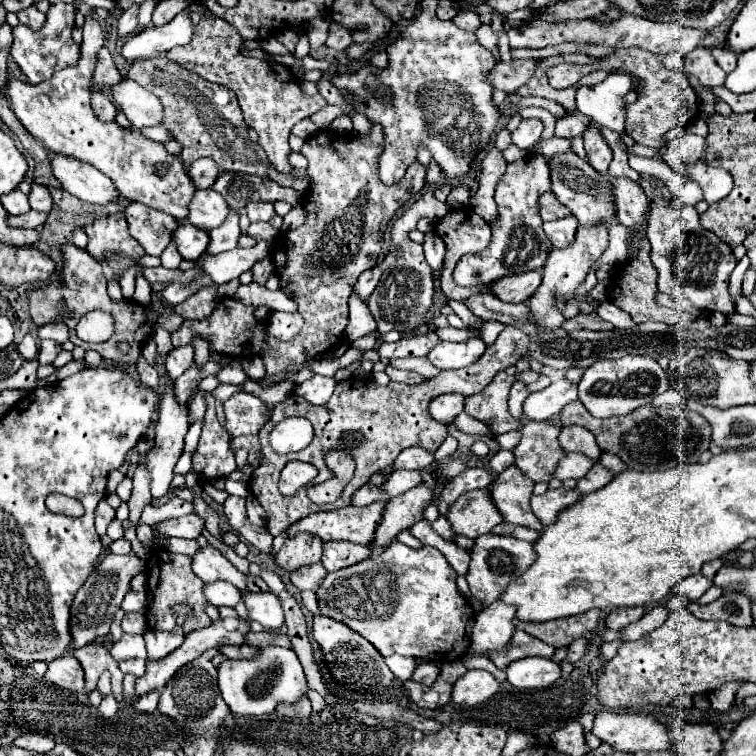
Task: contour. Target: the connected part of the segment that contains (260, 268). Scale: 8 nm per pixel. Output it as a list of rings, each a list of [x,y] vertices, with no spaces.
[[[260,260],[252,266],[252,276],[258,286],[266,286],[266,280],[274,274],[274,262],[272,260]]]

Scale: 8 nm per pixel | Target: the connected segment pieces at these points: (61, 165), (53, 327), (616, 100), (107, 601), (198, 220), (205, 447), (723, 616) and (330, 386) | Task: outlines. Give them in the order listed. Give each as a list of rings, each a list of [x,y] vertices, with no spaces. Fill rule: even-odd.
[[[54,154],[52,170],[54,170],[54,176],[62,182],[62,188],[84,202],[102,206],[102,204],[114,204],[120,200],[120,194],[114,188],[112,180],[90,164]]]
[[[46,324],[46,326],[40,326],[38,328],[38,336],[40,338],[50,338],[50,340],[56,340],[60,344],[68,342],[68,326],[66,324]]]
[[[610,74],[600,84],[578,88],[576,108],[590,116],[592,122],[622,134],[626,124],[624,96],[630,92],[630,86],[628,74]]]
[[[134,552],[126,556],[108,554],[94,572],[88,576],[88,580],[78,590],[72,610],[70,610],[70,632],[72,632],[72,648],[80,648],[82,644],[106,636],[110,632],[110,624],[114,620],[116,610],[120,610],[120,604],[124,600],[124,594],[130,590],[130,578],[140,574],[146,568],[146,562],[142,562]]]
[[[212,188],[198,190],[190,202],[190,214],[188,222],[198,226],[200,230],[210,232],[212,228],[222,226],[226,214],[228,214],[228,204],[222,194],[218,194]]]
[[[206,394],[206,402],[208,410],[204,416],[204,428],[198,448],[192,456],[192,468],[200,472],[206,480],[216,480],[226,478],[238,466],[234,460],[234,452],[230,450],[230,434],[216,420],[216,402],[212,394]]]
[[[732,594],[732,596],[720,596],[718,600],[702,606],[698,602],[691,601],[687,609],[700,620],[724,620],[734,626],[752,626],[752,614],[750,614],[750,598]]]
[[[316,374],[316,376],[312,376],[310,380],[306,380],[304,384],[296,386],[294,394],[306,398],[306,400],[312,402],[312,404],[326,404],[326,402],[330,400],[334,388],[336,388],[336,380],[334,380],[334,378]]]

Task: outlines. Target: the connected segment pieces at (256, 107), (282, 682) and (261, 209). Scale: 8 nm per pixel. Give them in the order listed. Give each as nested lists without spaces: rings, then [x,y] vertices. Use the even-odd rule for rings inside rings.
[[[202,18],[196,24],[194,38],[186,46],[168,50],[166,56],[184,66],[186,70],[196,72],[198,76],[234,90],[240,108],[244,112],[246,126],[258,132],[258,144],[266,150],[276,170],[288,174],[292,170],[288,160],[292,152],[288,144],[292,126],[312,116],[314,112],[322,110],[328,102],[320,94],[314,96],[304,94],[300,82],[296,80],[296,76],[290,72],[288,66],[270,60],[260,60],[254,56],[244,56],[240,54],[240,48],[242,48],[242,38],[230,24],[226,24],[222,18]]]
[[[266,648],[256,660],[224,660],[218,666],[218,688],[232,714],[260,716],[272,712],[278,702],[292,704],[306,694],[306,678],[300,660],[290,648]],[[260,676],[266,680],[264,688],[258,684]]]
[[[248,202],[244,210],[246,210],[250,222],[268,222],[276,216],[274,202]]]

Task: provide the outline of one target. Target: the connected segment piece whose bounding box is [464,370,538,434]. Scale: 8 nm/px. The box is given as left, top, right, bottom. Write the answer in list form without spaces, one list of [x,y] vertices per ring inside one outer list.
[[[526,370],[526,372],[514,374],[514,376],[510,376],[506,372],[498,372],[494,376],[494,380],[482,392],[478,392],[474,396],[466,396],[464,412],[474,416],[476,420],[480,420],[482,424],[486,424],[492,434],[504,434],[508,430],[522,428],[528,418],[522,416],[518,420],[508,412],[508,390],[516,380],[530,384],[530,382],[538,380],[538,374],[534,370]]]

